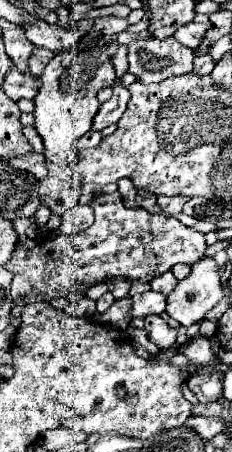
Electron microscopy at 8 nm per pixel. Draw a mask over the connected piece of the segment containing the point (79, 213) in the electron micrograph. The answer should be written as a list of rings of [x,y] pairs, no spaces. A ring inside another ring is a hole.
[[[77,203],[73,209],[69,209],[67,213],[61,215],[59,231],[67,233],[67,235],[75,235],[75,233],[81,233],[87,227],[91,227],[91,223],[93,223],[93,209],[89,205]]]

